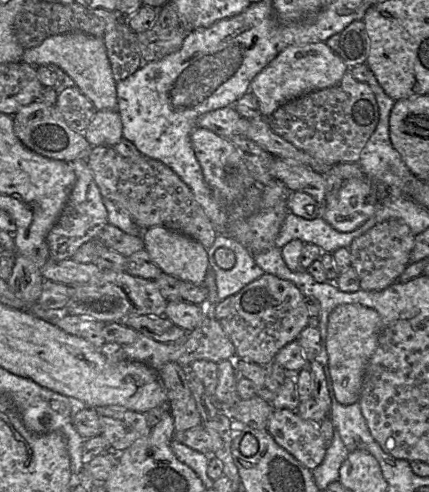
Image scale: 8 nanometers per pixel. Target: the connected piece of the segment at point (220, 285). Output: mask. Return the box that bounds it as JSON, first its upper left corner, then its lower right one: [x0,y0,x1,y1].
[207,235,264,301]

